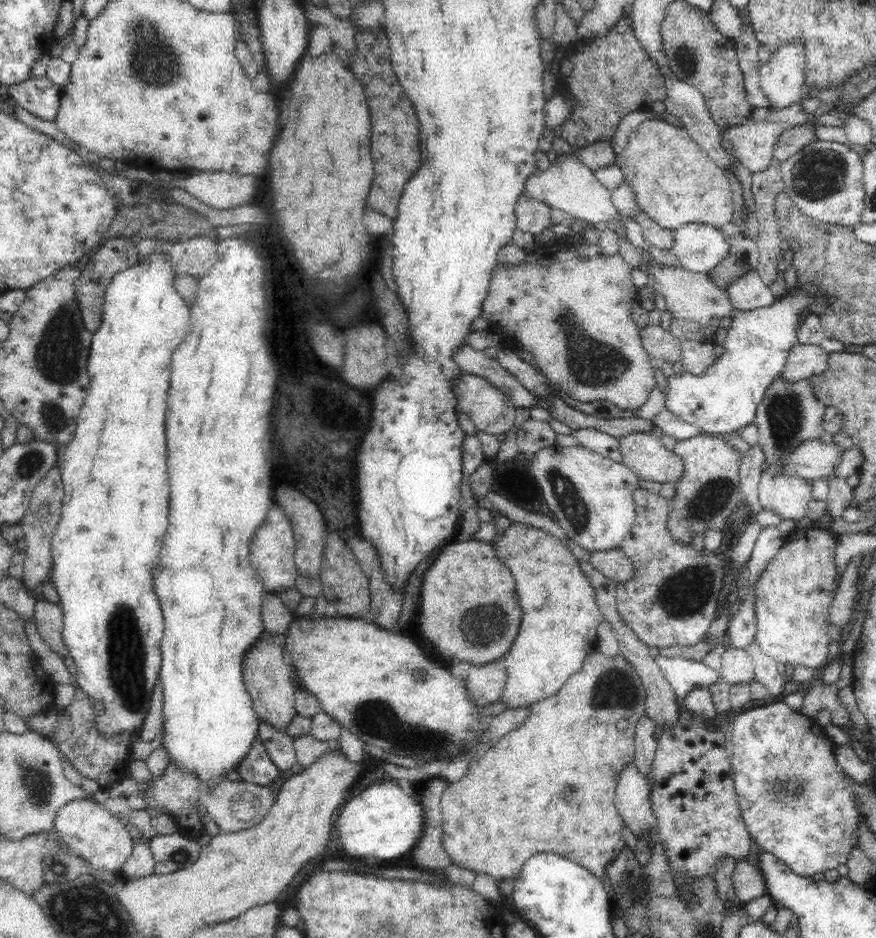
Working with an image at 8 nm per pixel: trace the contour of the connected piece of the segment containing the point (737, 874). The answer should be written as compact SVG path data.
M751 860L738 861L732 875L733 889L740 903L750 903L767 894L765 880L755 862Z

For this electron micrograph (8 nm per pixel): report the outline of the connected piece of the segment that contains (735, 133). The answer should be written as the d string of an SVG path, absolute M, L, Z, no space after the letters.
M804 83L804 86L802 86L802 95L794 104L788 105L786 108L769 107L769 113L765 119L750 118L744 124L720 129L719 135L722 140L732 142L732 154L750 170L751 174L765 171L771 166L774 145L785 130L796 125L805 124L808 120L814 118L814 113L802 111L802 103L800 103L809 95L809 91L808 84Z

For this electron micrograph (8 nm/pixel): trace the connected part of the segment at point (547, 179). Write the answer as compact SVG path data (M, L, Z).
M575 153L557 156L556 163L541 171L531 173L524 184L524 191L532 198L540 200L551 208L558 208L565 212L568 219L576 219L592 224L597 227L603 225L622 225L625 228L626 238L630 244L643 250L650 250L649 244L644 241L641 227L631 218L623 216L614 205L612 205L611 192L596 179L594 171L576 158Z

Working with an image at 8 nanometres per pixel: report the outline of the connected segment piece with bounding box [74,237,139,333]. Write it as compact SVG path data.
M114 237L104 241L83 267L80 278L74 282L74 292L76 293L76 301L78 301L82 321L84 321L84 326L88 329L88 332L96 332L101 324L104 292L106 292L112 276L122 272L122 270L136 266L138 258L138 249L135 247L134 239Z

